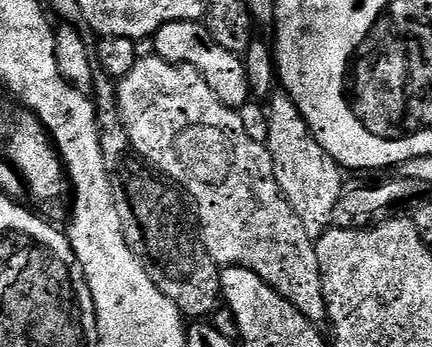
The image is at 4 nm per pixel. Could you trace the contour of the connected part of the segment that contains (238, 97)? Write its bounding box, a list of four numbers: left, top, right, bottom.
[154,20,250,106]

